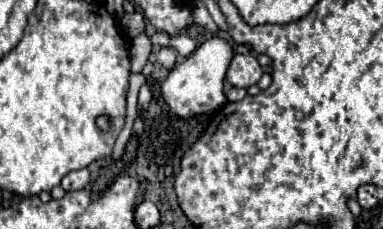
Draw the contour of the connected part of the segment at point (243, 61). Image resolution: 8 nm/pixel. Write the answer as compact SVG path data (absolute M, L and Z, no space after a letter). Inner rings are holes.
M233 55L231 65L227 69L227 81L233 87L249 89L255 85L263 75L263 69L259 67L257 59L253 55Z

